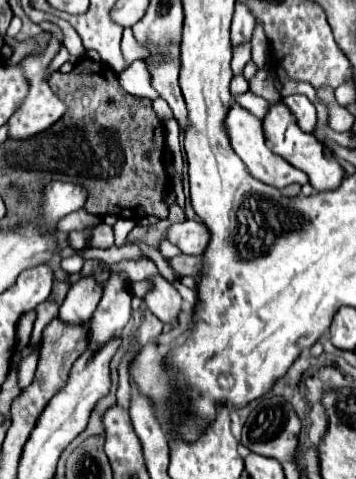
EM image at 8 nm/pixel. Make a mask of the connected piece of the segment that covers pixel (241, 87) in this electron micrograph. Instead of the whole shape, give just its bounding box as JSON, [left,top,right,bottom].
[230,75,249,97]

